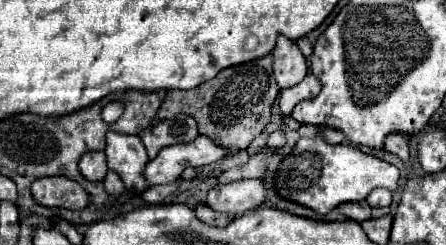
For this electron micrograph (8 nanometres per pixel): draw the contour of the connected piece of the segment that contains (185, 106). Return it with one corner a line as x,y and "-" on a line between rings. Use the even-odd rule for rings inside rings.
268,54
254,62
226,68
216,78
200,84
194,90
170,90
156,114
156,120
172,118
180,112
188,114
198,122
198,132
202,136
208,136
214,144
228,150
228,154
236,154
246,150
268,126
278,92
280,88
272,76
272,56

